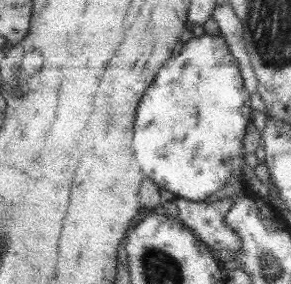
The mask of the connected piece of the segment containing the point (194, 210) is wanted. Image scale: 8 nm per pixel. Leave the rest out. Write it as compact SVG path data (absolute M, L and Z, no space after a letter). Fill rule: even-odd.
M177 197L175 201L180 207L181 221L194 230L202 242L215 250L235 253L242 247L240 236L234 230L229 230L224 222L233 204L230 197L211 203L194 202L182 197Z

